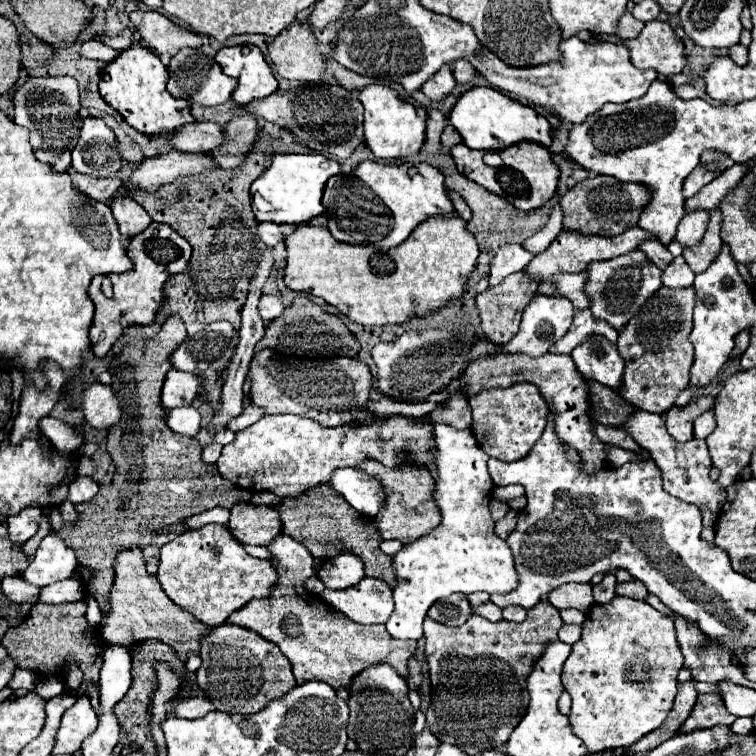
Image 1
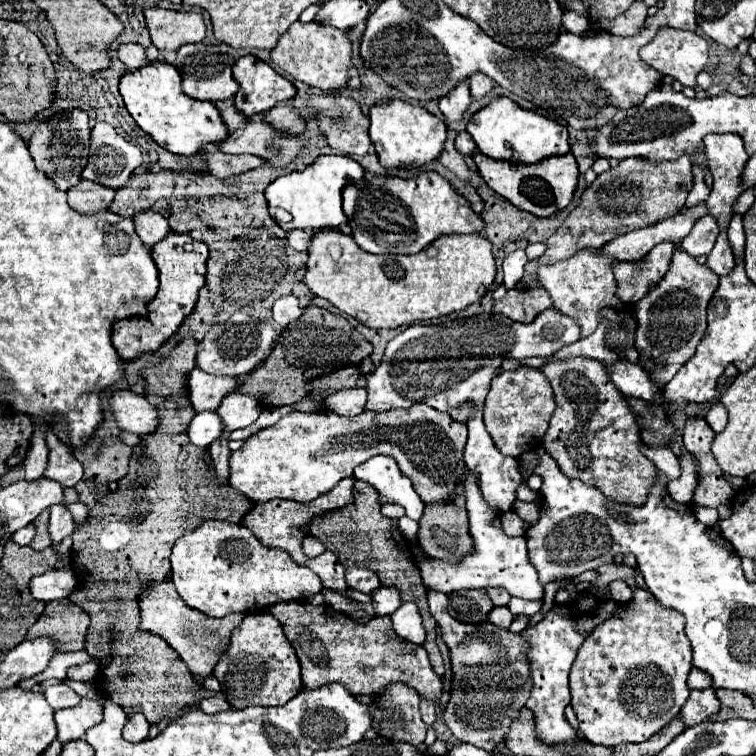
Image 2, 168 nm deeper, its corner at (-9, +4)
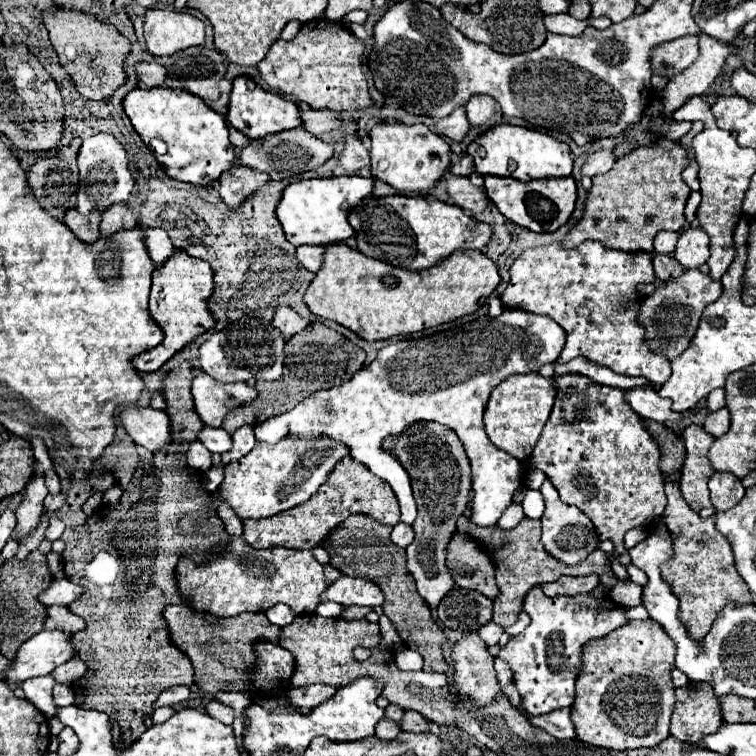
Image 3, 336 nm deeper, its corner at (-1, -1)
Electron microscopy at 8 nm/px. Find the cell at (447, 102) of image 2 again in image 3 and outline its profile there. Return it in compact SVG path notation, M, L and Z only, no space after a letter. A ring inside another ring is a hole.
M457 107L451 115L447 115L445 119L439 119L435 129L437 129L439 135L451 137L453 141L461 141L463 135L469 131L469 121L467 121L465 109L463 107Z

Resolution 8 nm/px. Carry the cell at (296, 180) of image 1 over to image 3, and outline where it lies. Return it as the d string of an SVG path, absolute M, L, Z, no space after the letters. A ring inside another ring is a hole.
M345 175L345 177L327 177L327 179L303 179L289 183L277 203L277 219L285 231L285 237L293 245L329 245L341 243L353 235L351 225L347 223L347 213L351 207L359 205L363 197L371 195L373 179Z

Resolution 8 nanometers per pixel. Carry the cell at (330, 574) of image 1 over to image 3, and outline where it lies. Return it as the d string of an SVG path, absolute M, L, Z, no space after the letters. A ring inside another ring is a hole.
M343 575L337 583L333 583L329 589L321 595L321 602L335 601L341 605L367 605L375 607L383 603L381 589L361 577L347 577Z

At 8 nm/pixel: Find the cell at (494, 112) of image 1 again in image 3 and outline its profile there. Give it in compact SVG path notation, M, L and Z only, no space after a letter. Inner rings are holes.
M497 123L477 135L469 147L467 153L475 159L475 171L479 175L497 175L497 177L513 177L519 181L531 181L541 177L565 177L571 175L571 151L569 145L563 141L557 141L545 133L539 133L535 129Z

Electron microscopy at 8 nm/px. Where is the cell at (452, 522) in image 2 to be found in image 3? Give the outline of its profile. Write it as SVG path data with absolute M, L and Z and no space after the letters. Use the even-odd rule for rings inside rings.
M459 531L451 535L447 543L447 569L455 585L479 591L489 599L499 595L495 583L495 567L469 535L461 535Z

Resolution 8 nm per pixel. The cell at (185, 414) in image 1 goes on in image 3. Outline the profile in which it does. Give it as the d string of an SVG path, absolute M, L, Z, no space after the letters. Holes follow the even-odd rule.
M203 425L197 435L197 441L201 441L211 453L225 453L231 449L231 435L221 427Z

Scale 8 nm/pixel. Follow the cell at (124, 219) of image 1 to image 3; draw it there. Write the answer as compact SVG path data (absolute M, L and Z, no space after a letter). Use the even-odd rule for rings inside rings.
M147 227L143 229L145 233L145 247L147 247L147 253L151 257L153 263L161 265L171 253L173 253L173 245L171 245L171 239L167 235L165 229L155 229L155 227Z

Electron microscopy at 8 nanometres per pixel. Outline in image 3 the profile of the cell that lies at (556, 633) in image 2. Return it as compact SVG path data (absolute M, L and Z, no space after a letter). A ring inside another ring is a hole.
M535 585L525 595L523 611L527 611L529 617L531 617L529 627L525 631L521 631L517 637L511 637L507 641L507 645L499 651L499 659L509 663L511 671L513 671L513 683L515 683L515 687L519 691L521 707L523 707L525 713L529 713L533 717L551 713L555 709L571 707L573 697L575 697L575 679L577 679L579 665L581 665L581 647L587 641L605 637L607 633L611 633L611 629L621 627L627 621L627 617L623 615L623 607L615 605L609 599L607 589L603 589L601 585L595 587L591 593L583 593L583 595L577 595L577 597L561 595L561 597L553 597L553 599L545 597L541 587Z

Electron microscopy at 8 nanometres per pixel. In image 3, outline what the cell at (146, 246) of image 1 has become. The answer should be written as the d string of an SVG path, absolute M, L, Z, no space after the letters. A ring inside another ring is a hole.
M175 251L163 265L153 271L153 287L149 297L149 313L155 323L163 329L163 341L133 357L137 371L157 371L167 359L171 359L179 349L191 343L199 333L213 327L213 317L207 309L207 299L213 293L213 271L207 261L195 259L185 251Z

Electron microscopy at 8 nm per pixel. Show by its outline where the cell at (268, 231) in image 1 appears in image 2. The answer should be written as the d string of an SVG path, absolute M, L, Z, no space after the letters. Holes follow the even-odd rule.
M293 230L293 232L289 232L287 242L289 242L289 246L291 246L291 248L295 248L295 250L299 250L299 252L307 252L307 248L309 248L309 244L311 244L311 238L313 238L313 234L315 234L315 232Z

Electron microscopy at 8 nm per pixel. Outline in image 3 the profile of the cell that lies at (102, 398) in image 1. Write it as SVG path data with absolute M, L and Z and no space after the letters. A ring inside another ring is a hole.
M129 405L121 411L119 417L131 439L151 453L169 445L169 417L165 411Z

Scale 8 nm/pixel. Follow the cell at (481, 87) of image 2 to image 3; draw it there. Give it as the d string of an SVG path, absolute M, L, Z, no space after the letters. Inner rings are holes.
M473 95L465 109L471 125L483 125L495 111L495 99L489 95Z

